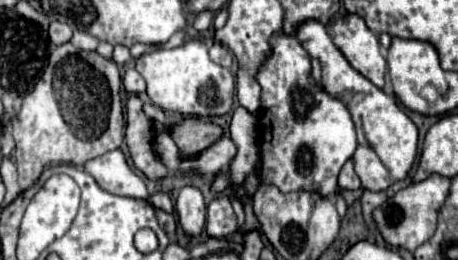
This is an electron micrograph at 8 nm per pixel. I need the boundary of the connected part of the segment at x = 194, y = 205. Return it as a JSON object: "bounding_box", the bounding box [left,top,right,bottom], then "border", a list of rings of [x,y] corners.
{"bounding_box":[175,187,207,235],"border":[[[183,187],[175,201],[175,211],[179,217],[179,225],[187,235],[199,235],[205,225],[207,205],[197,187]]]}

